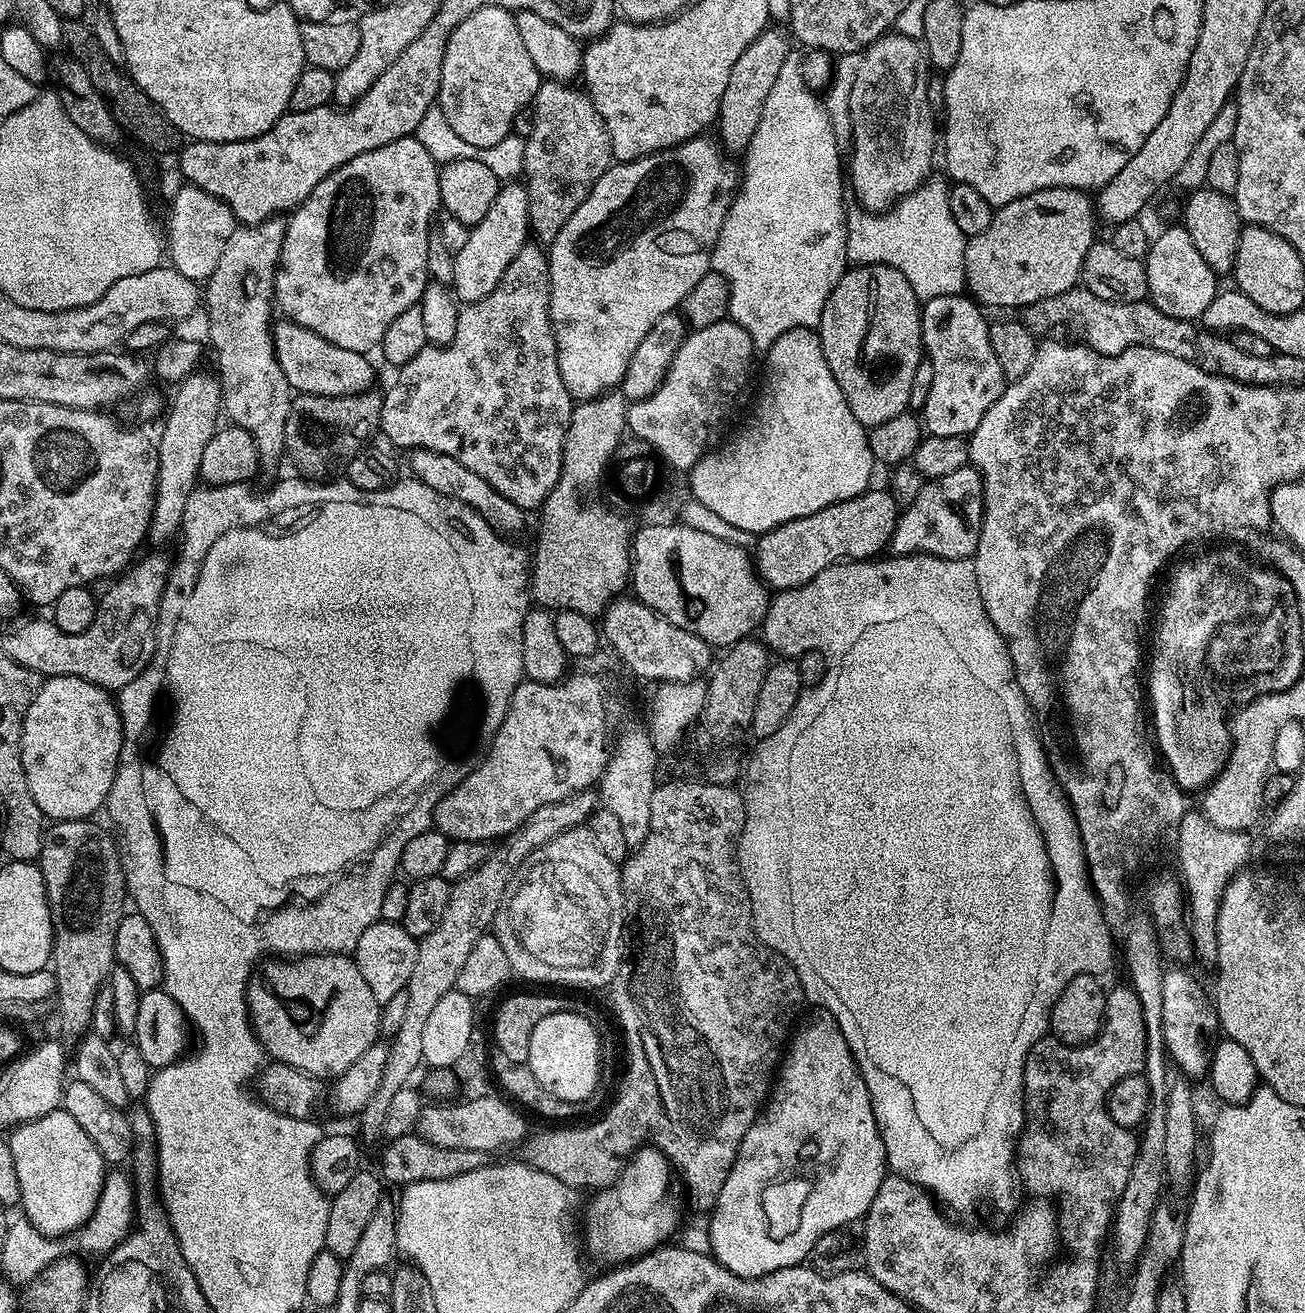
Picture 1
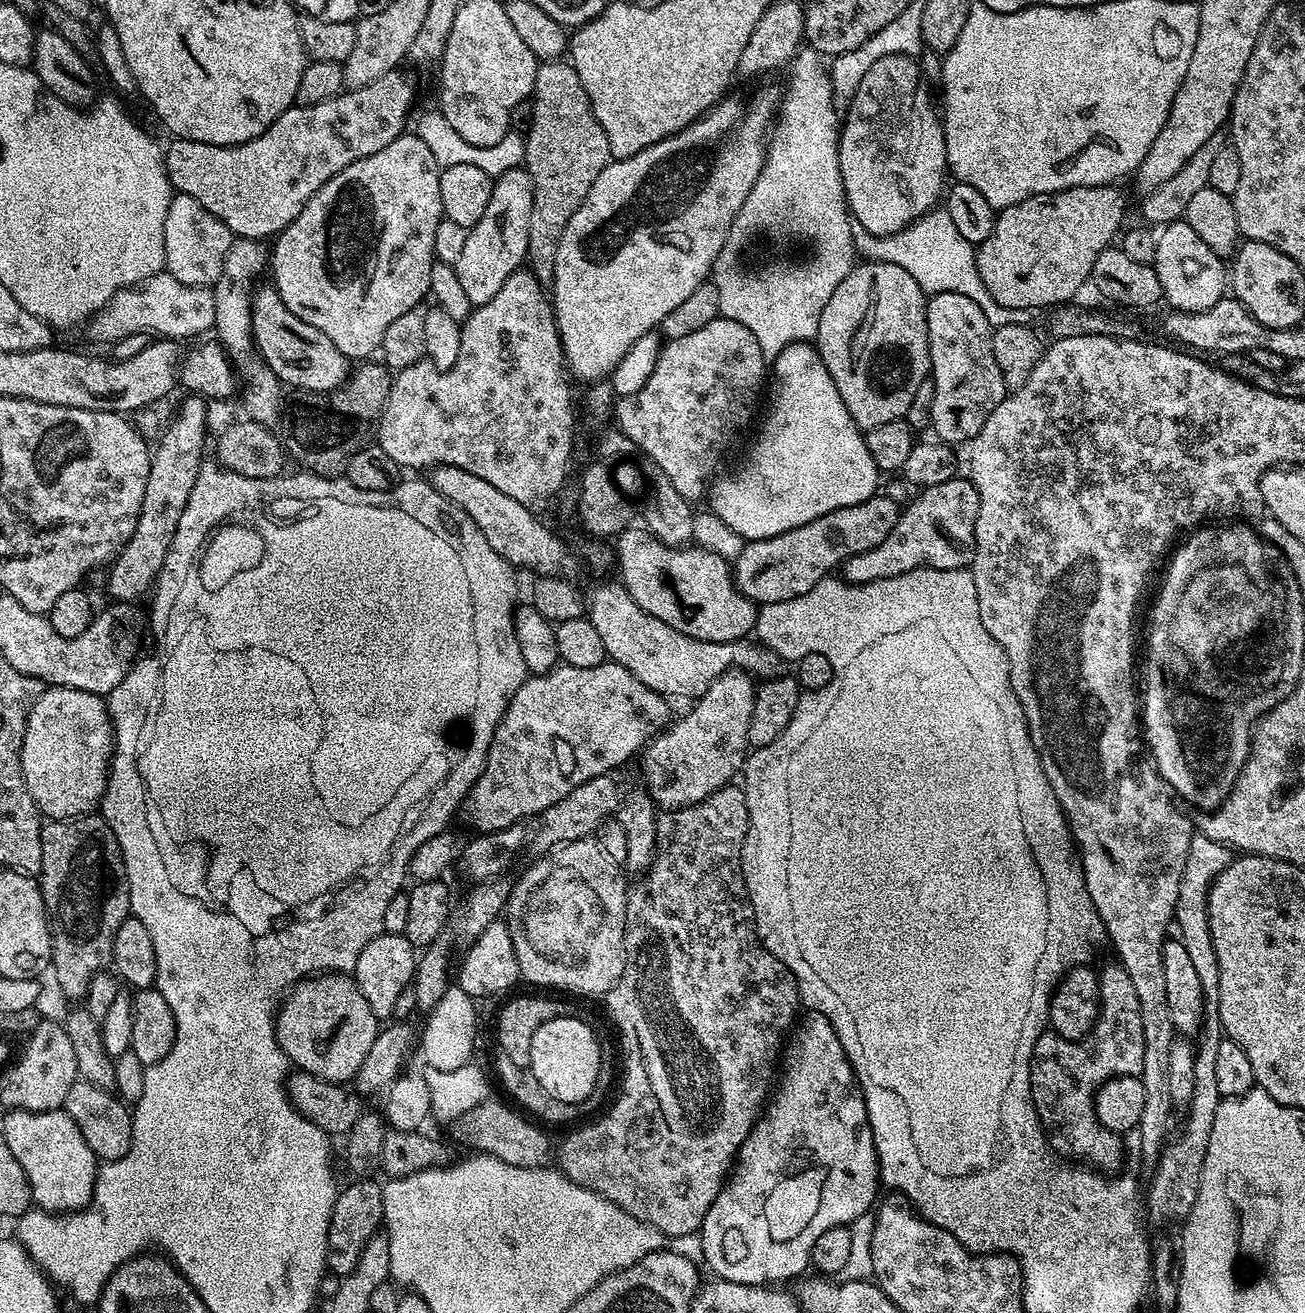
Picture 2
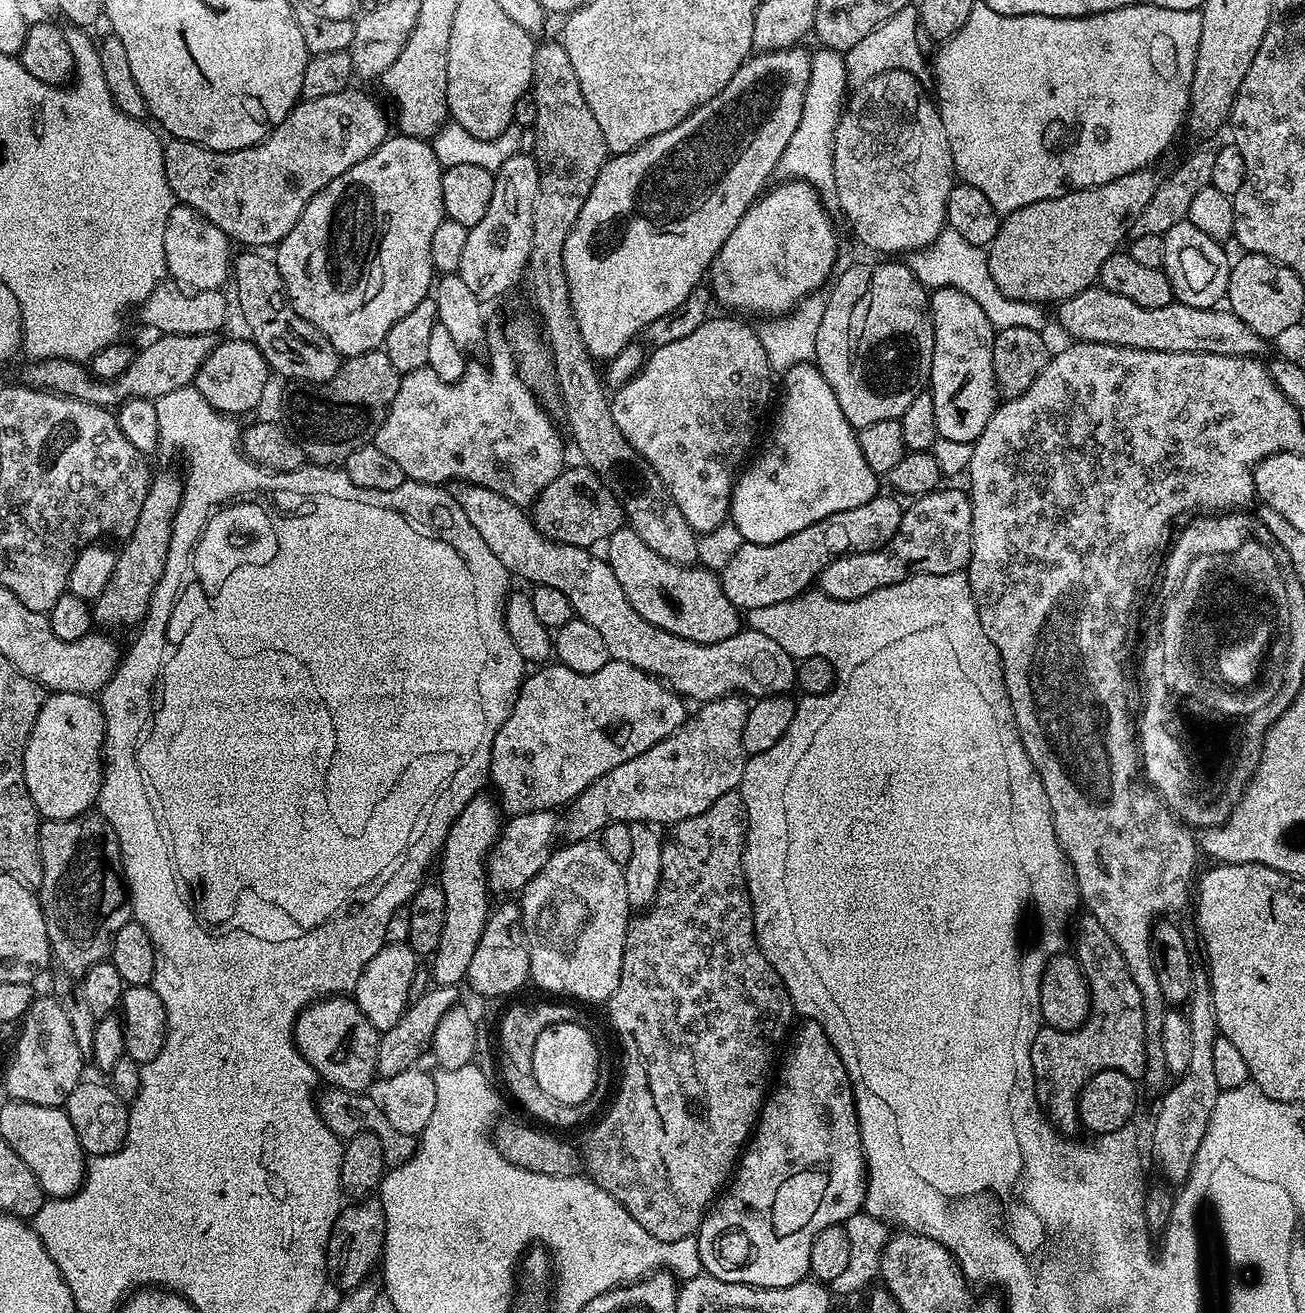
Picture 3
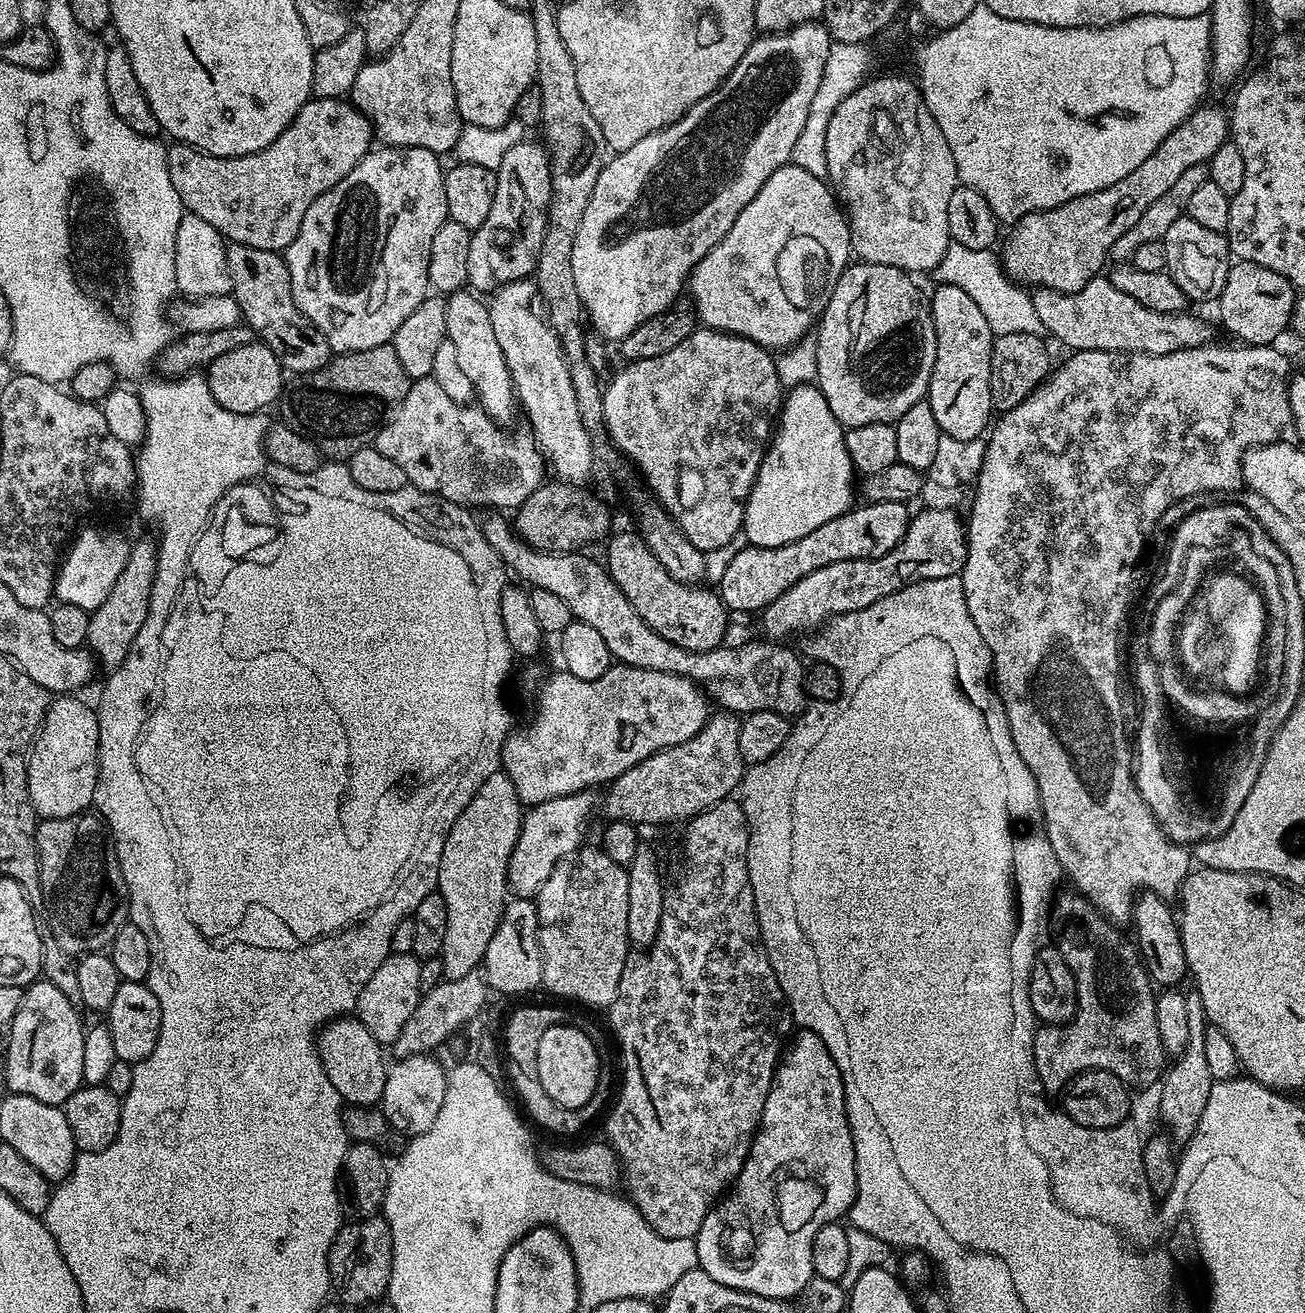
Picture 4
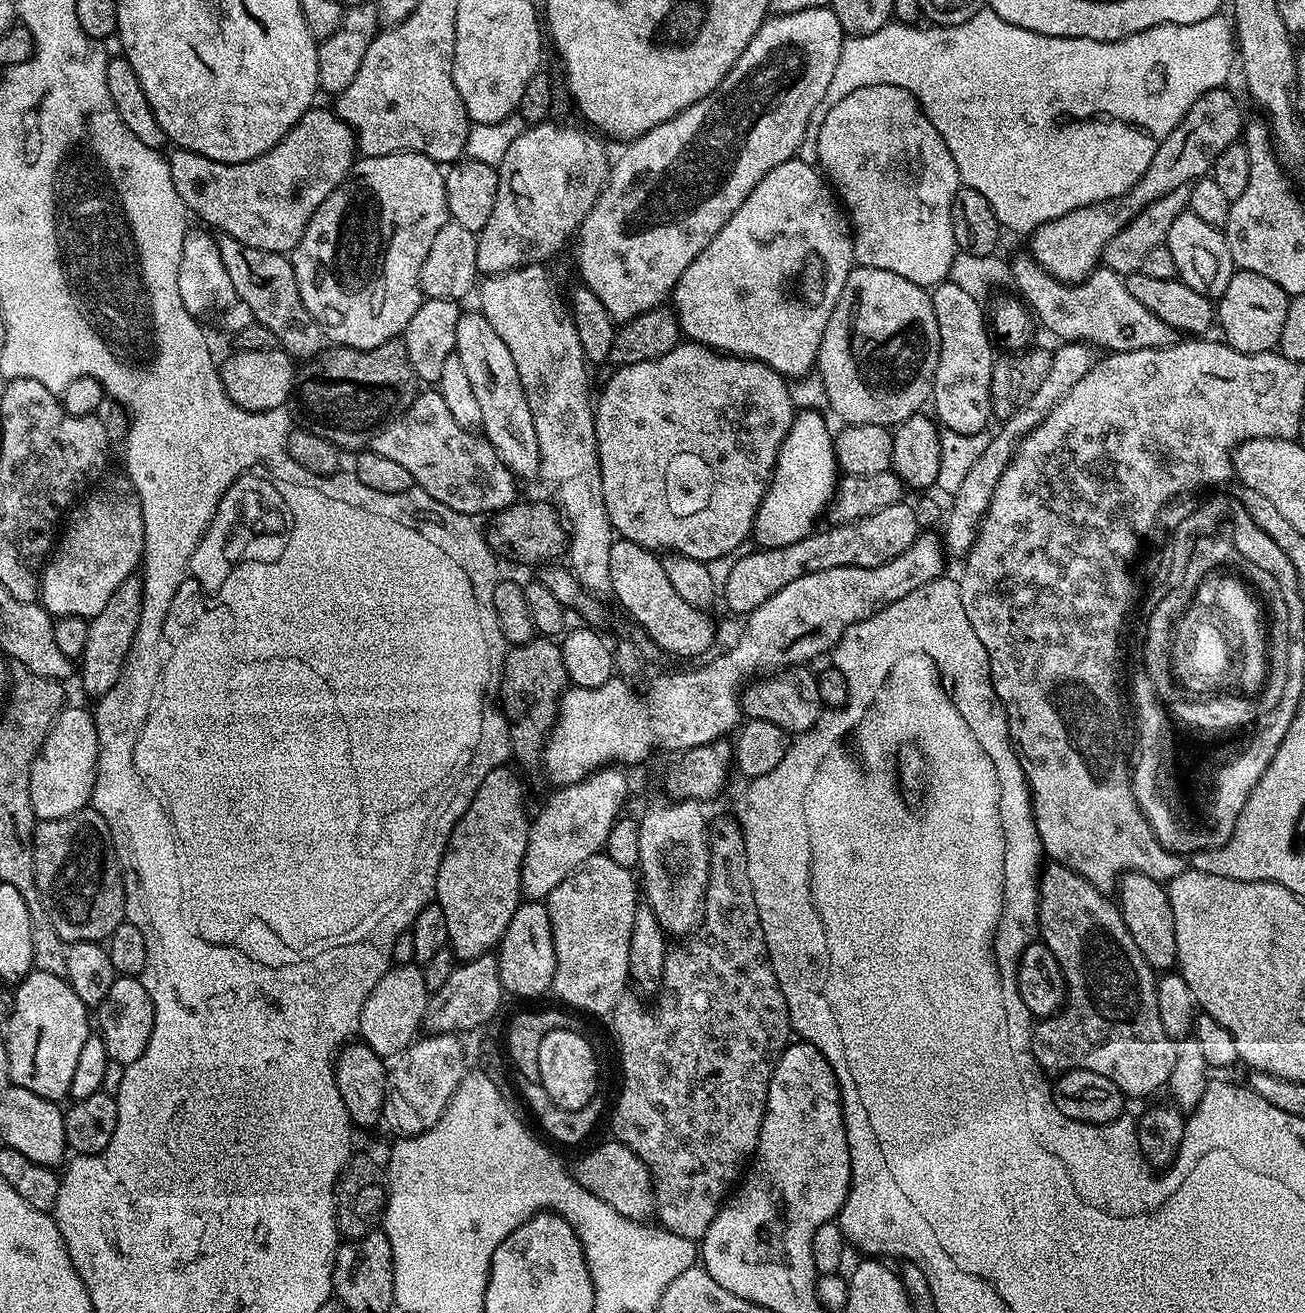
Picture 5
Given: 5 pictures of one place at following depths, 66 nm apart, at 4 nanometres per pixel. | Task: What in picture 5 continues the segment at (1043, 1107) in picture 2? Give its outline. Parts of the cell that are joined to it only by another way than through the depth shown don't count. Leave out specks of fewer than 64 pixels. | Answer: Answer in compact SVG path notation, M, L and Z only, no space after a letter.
M1064 864L1043 865L1038 881L1036 923L1038 936L1050 954L1058 958L1066 982L1064 1006L1055 1016L1043 1017L1032 1029L1032 1053L1048 1074L1063 1074L1075 1068L1093 1068L1105 1073L1115 1084L1132 1088L1160 1088L1167 1085L1170 1070L1174 1070L1177 1041L1166 1034L1158 1014L1156 993L1157 973L1142 958L1119 907L1108 901L1086 878Z

